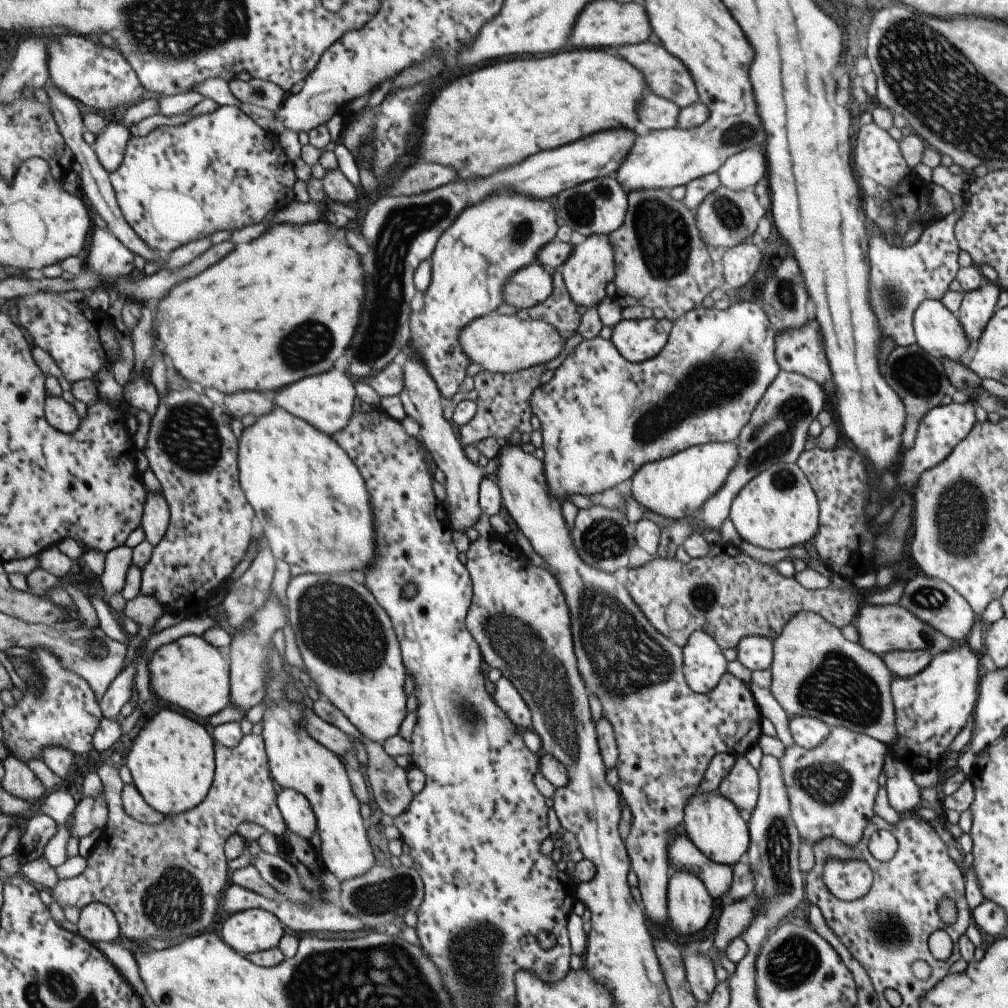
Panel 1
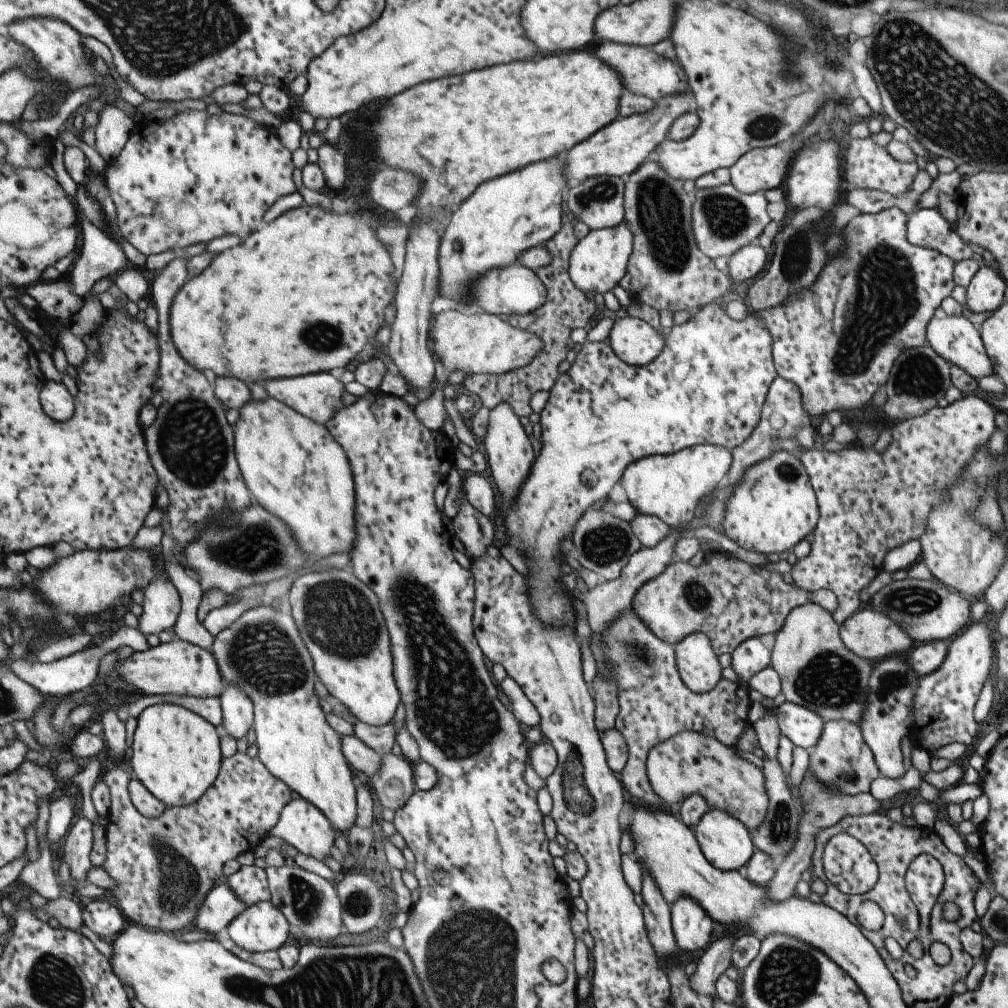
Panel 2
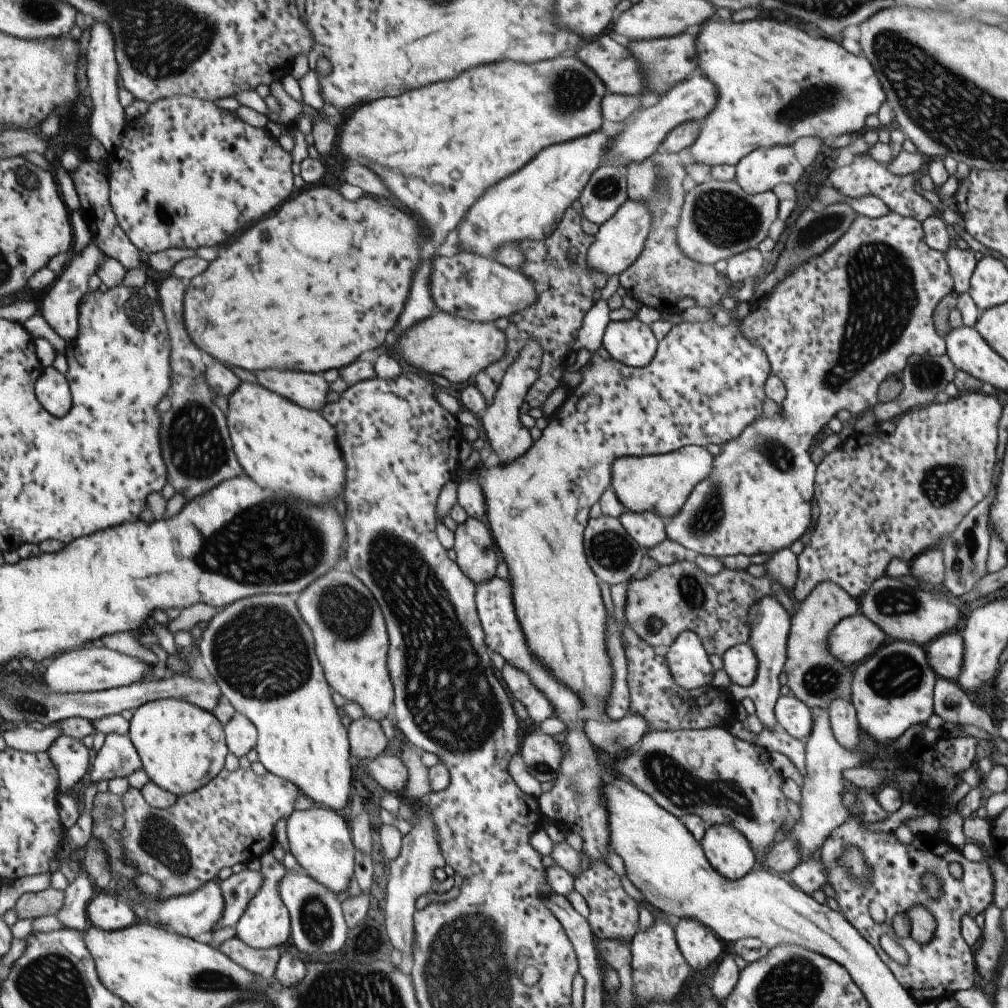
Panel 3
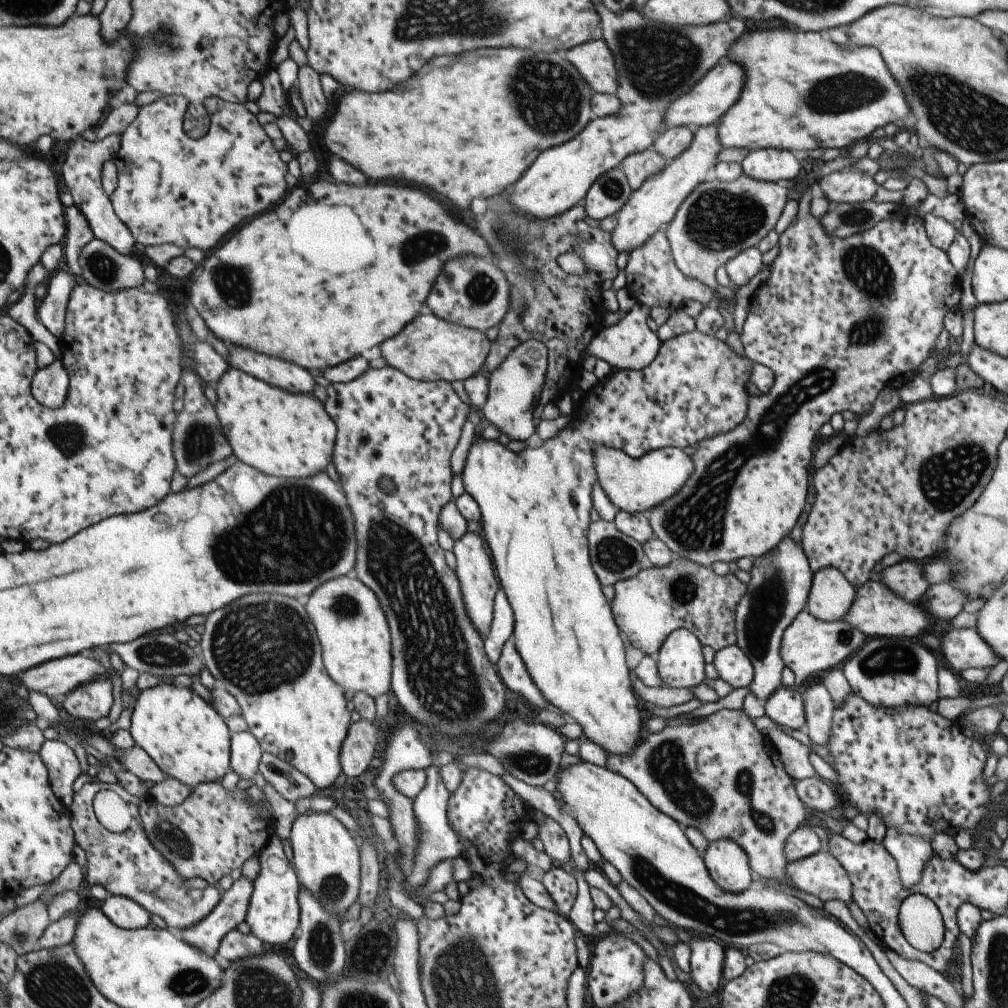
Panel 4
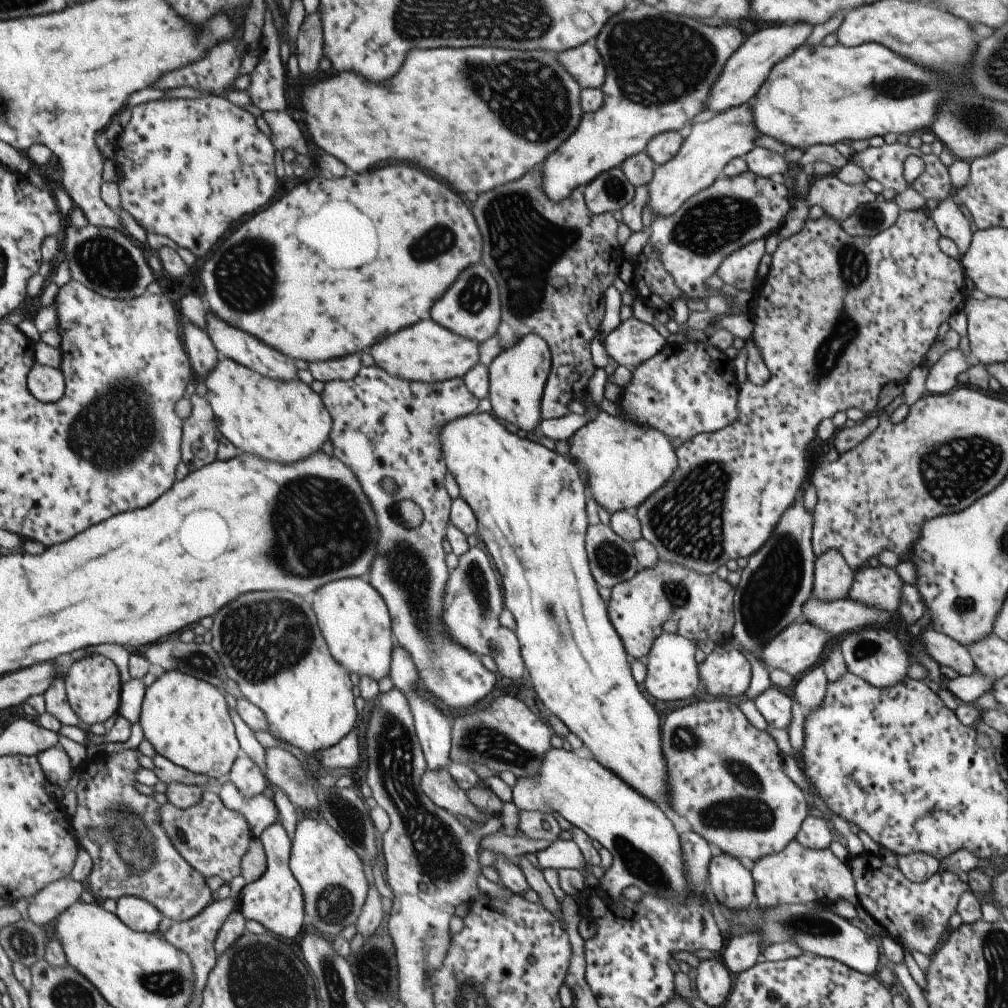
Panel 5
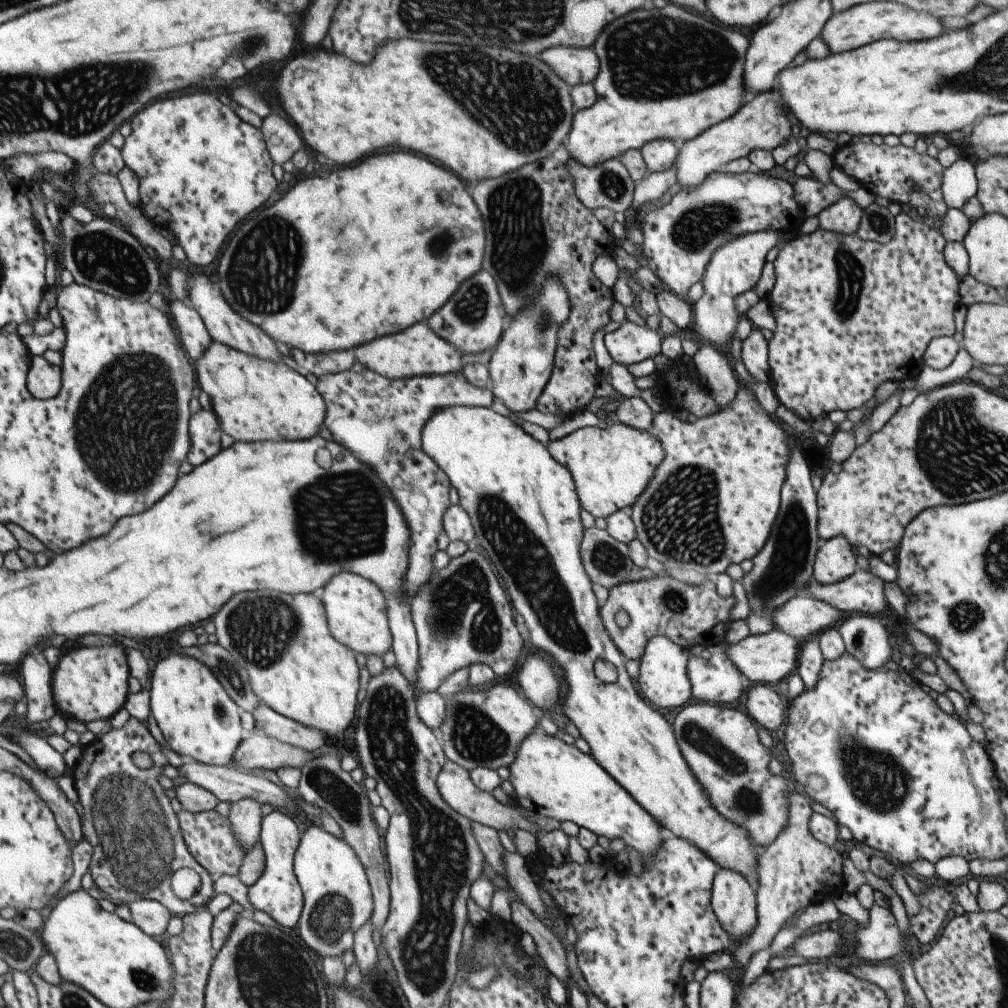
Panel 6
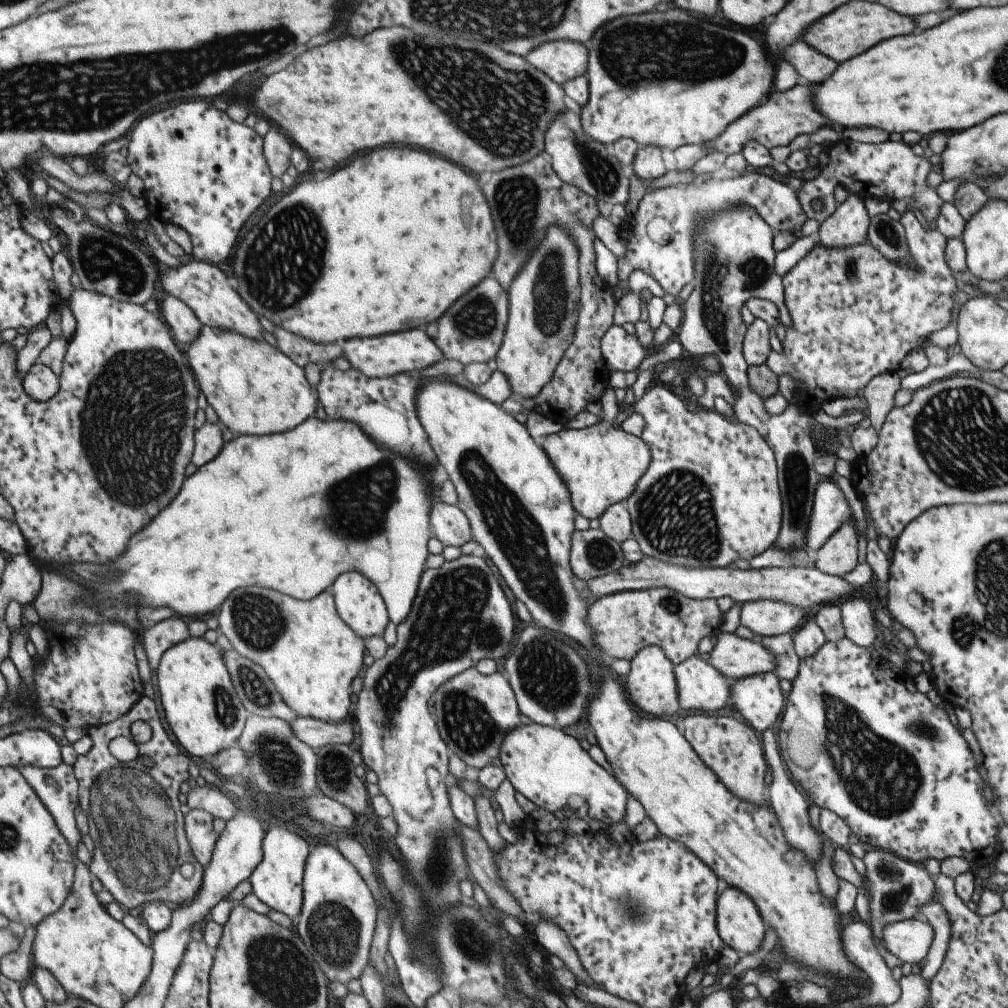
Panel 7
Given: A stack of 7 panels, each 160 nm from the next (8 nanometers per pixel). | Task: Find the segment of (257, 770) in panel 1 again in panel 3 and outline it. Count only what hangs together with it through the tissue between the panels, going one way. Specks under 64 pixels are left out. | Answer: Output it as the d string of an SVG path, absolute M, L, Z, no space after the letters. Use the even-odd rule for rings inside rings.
M227 767L205 787L181 795L171 808L160 809L151 806L141 790L129 788L122 798L126 818L126 827L122 833L127 851L124 861L163 884L163 889L153 896L156 901L173 899L174 896L197 891L207 883L217 881L217 876L220 876L225 867L235 864L246 865L255 860L256 855L253 852L255 841L257 844L262 842L269 851L273 850L275 826L279 820L289 818L295 811L295 797L298 791L293 782L275 773L269 772L265 776L259 776L253 770L240 768L233 772Z

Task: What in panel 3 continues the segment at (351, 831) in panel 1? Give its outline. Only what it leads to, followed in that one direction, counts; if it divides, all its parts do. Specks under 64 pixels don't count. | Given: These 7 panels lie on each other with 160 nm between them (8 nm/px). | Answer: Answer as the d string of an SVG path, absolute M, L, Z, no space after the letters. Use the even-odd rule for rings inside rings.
M277 593L253 595L224 607L209 622L199 642L199 651L208 672L237 712L249 717L258 728L255 750L260 762L271 772L286 778L313 802L341 810L349 796L351 766L350 746L335 704L331 702L330 685L321 674L309 626L301 620L295 600Z

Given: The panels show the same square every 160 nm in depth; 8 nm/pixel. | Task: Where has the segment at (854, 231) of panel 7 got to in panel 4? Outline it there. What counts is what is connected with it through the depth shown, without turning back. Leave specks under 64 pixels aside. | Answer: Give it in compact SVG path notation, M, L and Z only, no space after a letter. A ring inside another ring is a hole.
M856 168L826 174L817 182L828 202L859 204L868 201L879 185Z

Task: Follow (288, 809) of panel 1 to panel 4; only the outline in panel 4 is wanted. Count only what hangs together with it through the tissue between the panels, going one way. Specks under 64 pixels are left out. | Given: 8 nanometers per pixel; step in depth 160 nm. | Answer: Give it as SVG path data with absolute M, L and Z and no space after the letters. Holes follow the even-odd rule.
M309 813L295 819L288 839L293 864L298 869L303 889L317 898L316 902L324 911L342 918L347 908L356 901L357 888L360 885L360 856L357 856L353 838L333 816Z

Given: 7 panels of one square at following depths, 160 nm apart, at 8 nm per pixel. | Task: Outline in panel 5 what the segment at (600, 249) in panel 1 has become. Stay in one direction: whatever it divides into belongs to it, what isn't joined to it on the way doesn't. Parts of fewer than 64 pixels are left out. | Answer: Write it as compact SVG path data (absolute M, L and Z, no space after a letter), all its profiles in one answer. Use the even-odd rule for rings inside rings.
M748 103L728 108L702 123L693 123L679 150L665 164L657 165L651 180L645 185L652 216L672 215L687 198L706 189L721 176L721 169L729 160L747 154L759 136L762 134L752 123L752 110Z

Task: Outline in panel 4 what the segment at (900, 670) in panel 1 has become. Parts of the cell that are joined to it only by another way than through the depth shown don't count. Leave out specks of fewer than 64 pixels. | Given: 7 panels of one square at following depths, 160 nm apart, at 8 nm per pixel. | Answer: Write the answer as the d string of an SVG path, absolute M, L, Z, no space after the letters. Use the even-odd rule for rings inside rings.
M975 627L949 629L940 640L939 651L955 674L965 668L991 668L999 660L995 651L979 636Z

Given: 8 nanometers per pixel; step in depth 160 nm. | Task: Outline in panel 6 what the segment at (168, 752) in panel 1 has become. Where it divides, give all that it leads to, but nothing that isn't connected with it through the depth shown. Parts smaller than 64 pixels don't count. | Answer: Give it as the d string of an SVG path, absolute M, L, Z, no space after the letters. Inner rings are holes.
M170 653L156 664L149 692L151 712L157 726L177 754L183 755L183 759L187 757L187 760L208 765L233 765L235 751L248 734L241 726L240 706L231 698L210 666L185 653Z

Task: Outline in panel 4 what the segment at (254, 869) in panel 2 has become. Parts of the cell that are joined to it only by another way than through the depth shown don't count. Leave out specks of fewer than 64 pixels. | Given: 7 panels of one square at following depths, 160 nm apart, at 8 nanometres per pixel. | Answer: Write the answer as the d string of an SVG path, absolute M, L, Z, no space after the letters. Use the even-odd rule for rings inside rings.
M241 877L222 893L221 902L209 916L193 927L177 930L178 936L209 956L215 956L222 940L246 921L253 894L254 882Z

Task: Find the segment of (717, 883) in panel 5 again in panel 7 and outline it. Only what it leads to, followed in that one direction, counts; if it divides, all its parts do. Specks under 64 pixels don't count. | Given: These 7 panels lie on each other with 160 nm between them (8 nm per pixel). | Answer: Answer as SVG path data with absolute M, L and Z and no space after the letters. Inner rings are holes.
M729 886L716 899L715 922L719 938L740 956L757 952L766 932L753 902Z

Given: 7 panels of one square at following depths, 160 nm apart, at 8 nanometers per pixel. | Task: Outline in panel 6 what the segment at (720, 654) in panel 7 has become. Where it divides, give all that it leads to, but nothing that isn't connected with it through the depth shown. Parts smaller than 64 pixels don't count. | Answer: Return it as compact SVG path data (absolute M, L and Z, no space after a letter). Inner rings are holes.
M771 629L760 635L747 635L735 643L727 643L723 640L721 644L731 664L734 664L749 682L765 683L774 687L778 681L785 680L790 672L796 670L801 642L781 631Z

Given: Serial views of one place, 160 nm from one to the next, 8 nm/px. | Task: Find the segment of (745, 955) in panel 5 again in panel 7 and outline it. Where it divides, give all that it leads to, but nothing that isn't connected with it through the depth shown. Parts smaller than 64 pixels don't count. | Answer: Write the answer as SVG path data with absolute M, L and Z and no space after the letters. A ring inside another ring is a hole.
M766 728L762 734L762 753L766 760L766 765L769 766L769 770L772 772L772 781L769 784L768 802L770 807L775 813L776 820L780 824L782 831L784 832L785 840L797 850L804 852L806 859L813 863L818 861L822 857L822 837L818 835L818 832L810 825L808 819L808 805L805 802L805 798L801 796L799 790L795 788L795 784L789 780L789 776L785 774L783 770L783 763L777 753L777 742L775 742L775 736L770 728Z

